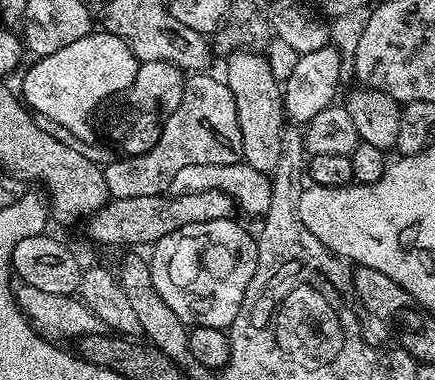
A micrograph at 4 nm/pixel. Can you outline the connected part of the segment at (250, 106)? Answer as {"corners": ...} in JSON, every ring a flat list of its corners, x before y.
{"corners":[[236,51,225,60,224,78,232,97,236,97,236,121,240,121,242,159,252,169,272,173,284,148,283,88,273,76,265,54,256,51]]}

